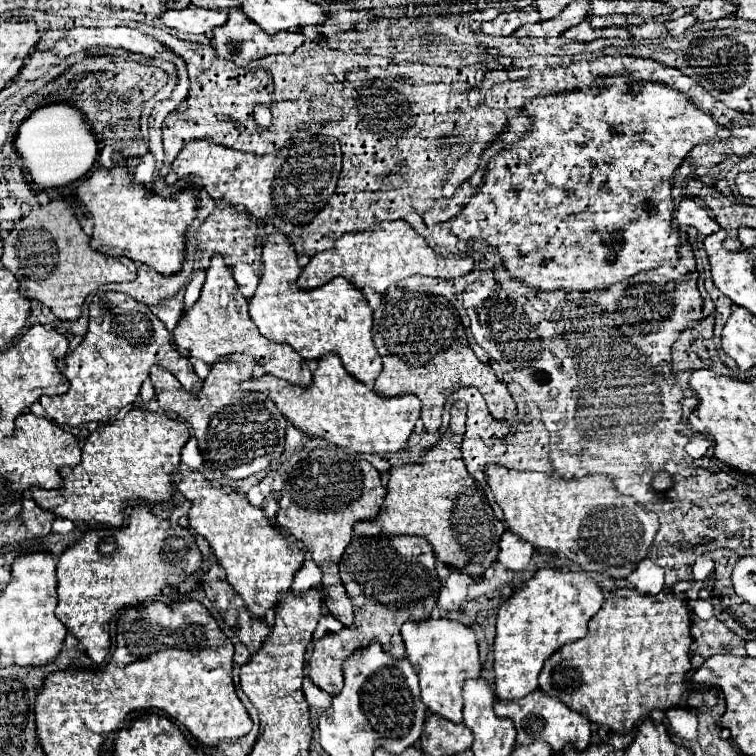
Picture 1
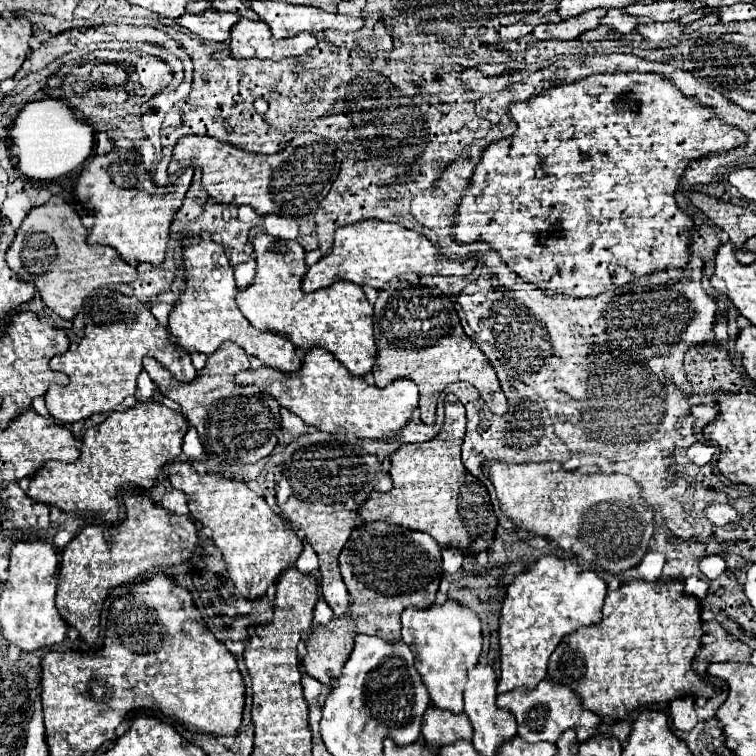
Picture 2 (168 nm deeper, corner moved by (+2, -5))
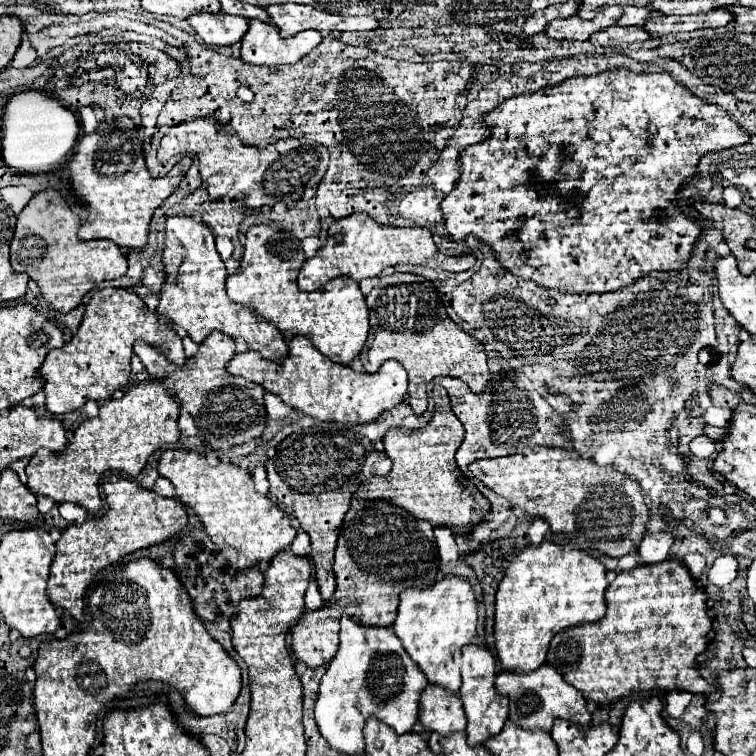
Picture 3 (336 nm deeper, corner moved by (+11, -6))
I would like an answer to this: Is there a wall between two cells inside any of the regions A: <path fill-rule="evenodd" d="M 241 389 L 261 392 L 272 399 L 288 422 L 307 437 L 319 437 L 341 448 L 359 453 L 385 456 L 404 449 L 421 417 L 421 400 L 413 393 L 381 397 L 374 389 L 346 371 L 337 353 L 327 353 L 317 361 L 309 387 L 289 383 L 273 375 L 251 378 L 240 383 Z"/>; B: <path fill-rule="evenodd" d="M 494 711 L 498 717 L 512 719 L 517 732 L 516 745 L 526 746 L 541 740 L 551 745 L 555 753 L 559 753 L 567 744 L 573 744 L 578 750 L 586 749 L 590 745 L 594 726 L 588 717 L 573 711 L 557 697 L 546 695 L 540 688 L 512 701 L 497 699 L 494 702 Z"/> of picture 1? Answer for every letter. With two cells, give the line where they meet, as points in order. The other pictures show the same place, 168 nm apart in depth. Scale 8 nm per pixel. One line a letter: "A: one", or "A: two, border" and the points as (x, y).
A: one
B: one

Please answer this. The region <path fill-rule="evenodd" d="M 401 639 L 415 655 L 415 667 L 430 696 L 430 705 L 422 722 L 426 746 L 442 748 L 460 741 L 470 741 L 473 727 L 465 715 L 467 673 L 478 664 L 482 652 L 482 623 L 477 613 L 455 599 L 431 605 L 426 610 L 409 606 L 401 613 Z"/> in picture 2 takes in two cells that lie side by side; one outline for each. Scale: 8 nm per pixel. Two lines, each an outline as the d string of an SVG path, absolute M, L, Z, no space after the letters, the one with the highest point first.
M455 599L431 605L426 610L409 606L401 613L401 639L415 655L415 667L430 696L430 703L439 710L465 714L467 673L478 664L482 652L482 623L477 613Z
M431 704L423 716L422 732L426 746L442 748L460 741L470 741L473 727L464 713L453 714Z

